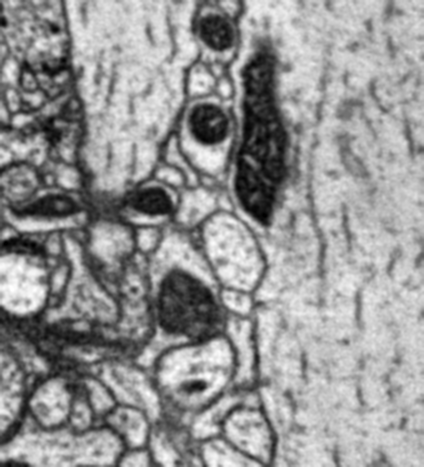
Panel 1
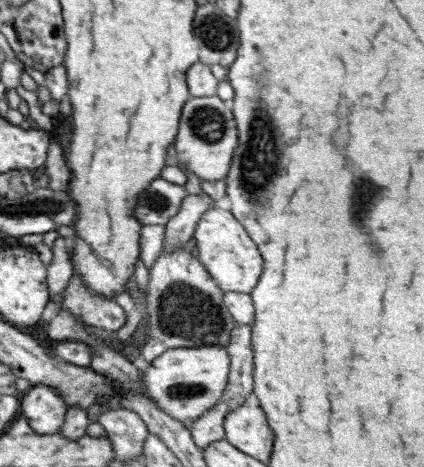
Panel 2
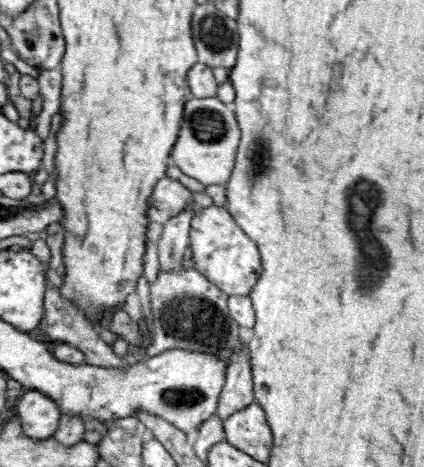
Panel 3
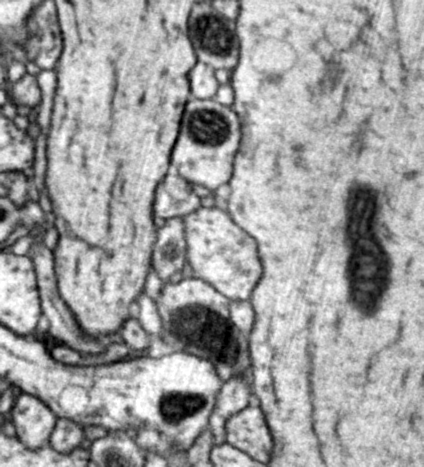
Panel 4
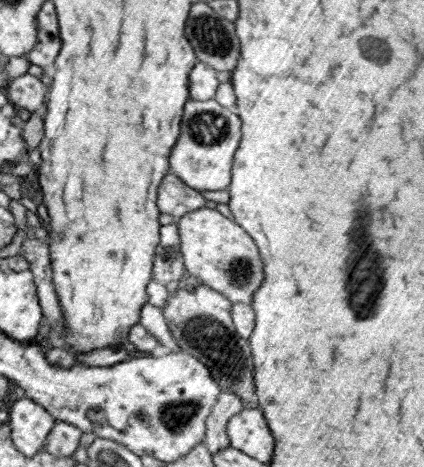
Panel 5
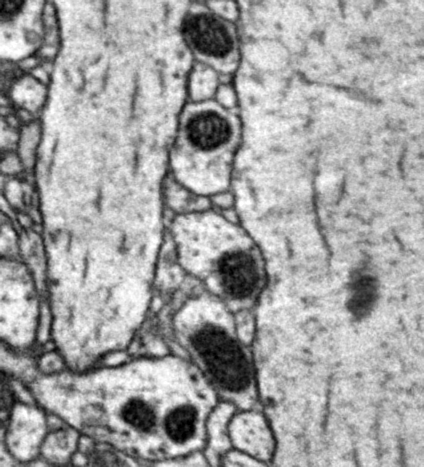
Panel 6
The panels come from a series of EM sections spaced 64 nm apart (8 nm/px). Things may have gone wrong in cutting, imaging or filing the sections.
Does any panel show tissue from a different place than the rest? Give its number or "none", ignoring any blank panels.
none

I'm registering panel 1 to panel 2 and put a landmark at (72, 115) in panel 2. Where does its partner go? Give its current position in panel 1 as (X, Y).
(72, 115)

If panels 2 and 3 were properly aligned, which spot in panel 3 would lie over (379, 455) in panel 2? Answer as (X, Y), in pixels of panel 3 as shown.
(379, 455)

